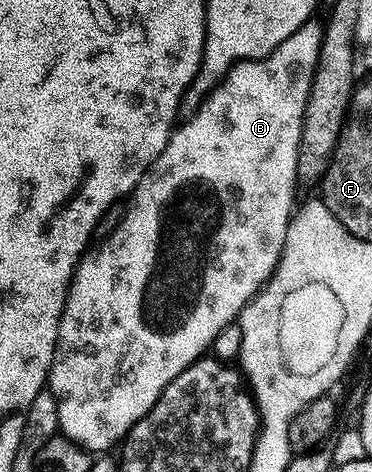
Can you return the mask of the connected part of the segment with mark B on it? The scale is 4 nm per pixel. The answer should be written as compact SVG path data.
M310 20L304 28L295 32L295 36L291 36L291 40L287 40L263 61L238 62L231 73L210 92L209 97L196 107L197 115L186 126L181 124L174 129L163 156L159 156L157 163L146 172L144 180L128 199L129 211L126 212L125 219L118 224L117 231L98 250L90 249L77 265L77 270L73 273L73 282L69 285L63 320L59 324L57 351L47 386L59 404L60 433L82 450L88 450L94 456L101 456L106 452L113 452L109 450L115 449L116 446L118 449L129 437L135 424L139 424L139 420L143 420L143 416L147 416L147 412L155 408L166 388L175 380L179 380L179 376L183 376L187 368L206 357L212 351L218 336L228 326L234 325L250 302L269 285L277 265L281 262L281 253L285 251L289 223L293 221L295 207L298 205L297 161L301 155L301 133L305 127L305 109L313 91L313 81L317 75L324 39L322 23Z

